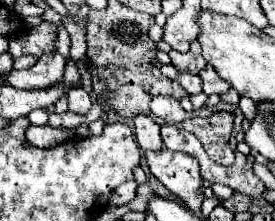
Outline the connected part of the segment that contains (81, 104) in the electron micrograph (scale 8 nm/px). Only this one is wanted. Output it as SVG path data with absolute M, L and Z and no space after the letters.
M71 88L67 92L67 102L69 102L69 112L87 114L87 110L91 108L91 94L85 88Z

